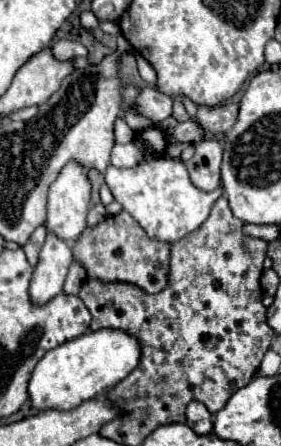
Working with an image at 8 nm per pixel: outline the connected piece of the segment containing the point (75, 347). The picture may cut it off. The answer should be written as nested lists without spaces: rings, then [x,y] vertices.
[[[98,329],[94,333],[88,331],[72,341],[66,341],[66,343],[54,347],[52,351],[48,351],[38,361],[38,365],[32,373],[32,379],[28,383],[32,407],[38,411],[42,411],[42,409],[60,409],[60,411],[74,409],[82,401],[98,397],[106,389],[112,389],[114,385],[118,385],[118,381],[122,381],[126,377],[126,373],[130,373],[130,369],[136,369],[140,355],[142,355],[142,349],[138,349],[138,337],[130,337],[130,333],[122,333],[122,329]]]

